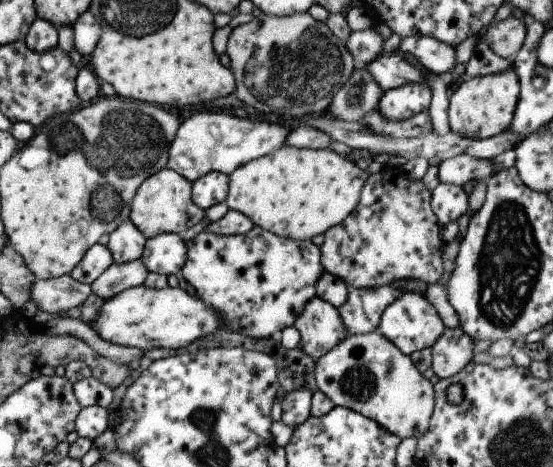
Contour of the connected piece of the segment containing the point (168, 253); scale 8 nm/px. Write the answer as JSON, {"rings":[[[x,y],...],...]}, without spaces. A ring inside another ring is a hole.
{"rings":[[[163,233],[145,240],[140,259],[148,272],[174,275],[182,269],[186,244],[176,233]]]}

